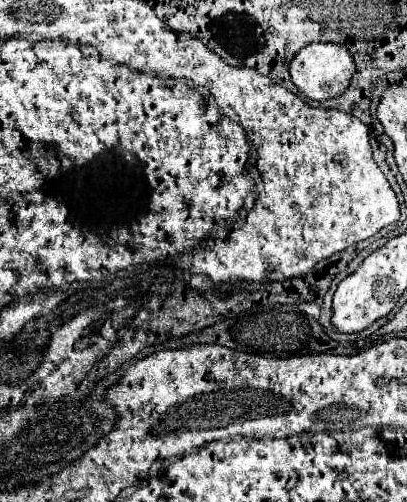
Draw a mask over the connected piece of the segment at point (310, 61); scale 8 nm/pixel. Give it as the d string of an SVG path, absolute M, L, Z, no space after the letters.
M313 42L313 44L305 46L303 50L299 50L299 54L291 60L289 72L291 72L293 84L307 98L311 98L311 100L329 100L329 98L341 96L349 88L351 78L355 76L357 68L355 68L353 58L351 58L349 50L345 46L341 46L341 44Z

